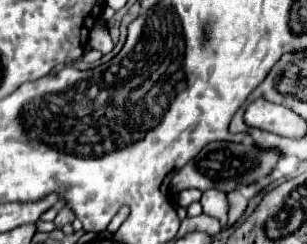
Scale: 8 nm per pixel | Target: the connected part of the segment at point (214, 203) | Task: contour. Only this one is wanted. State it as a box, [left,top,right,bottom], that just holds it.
[200,190,228,222]

